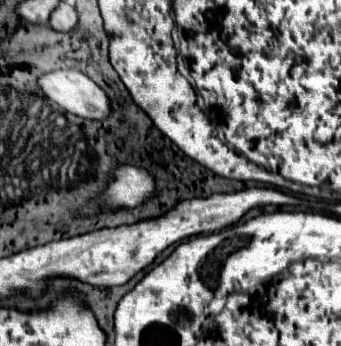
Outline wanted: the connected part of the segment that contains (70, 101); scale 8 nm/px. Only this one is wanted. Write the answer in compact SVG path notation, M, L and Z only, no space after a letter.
M57 70L39 78L43 92L63 110L87 118L107 120L111 116L111 98L89 76L79 70Z

